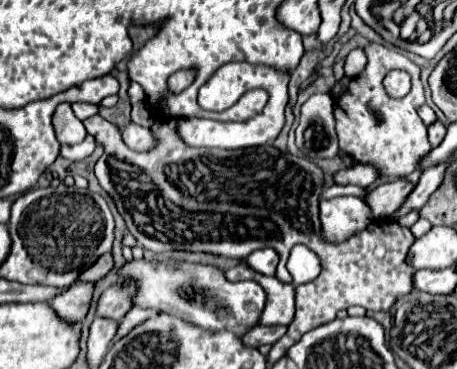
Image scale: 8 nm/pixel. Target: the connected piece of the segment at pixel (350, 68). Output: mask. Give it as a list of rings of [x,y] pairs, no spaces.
[[[352,49],[346,57],[346,63],[344,63],[344,71],[346,71],[346,77],[352,79],[356,75],[362,73],[362,69],[366,67],[366,55],[362,49]]]

